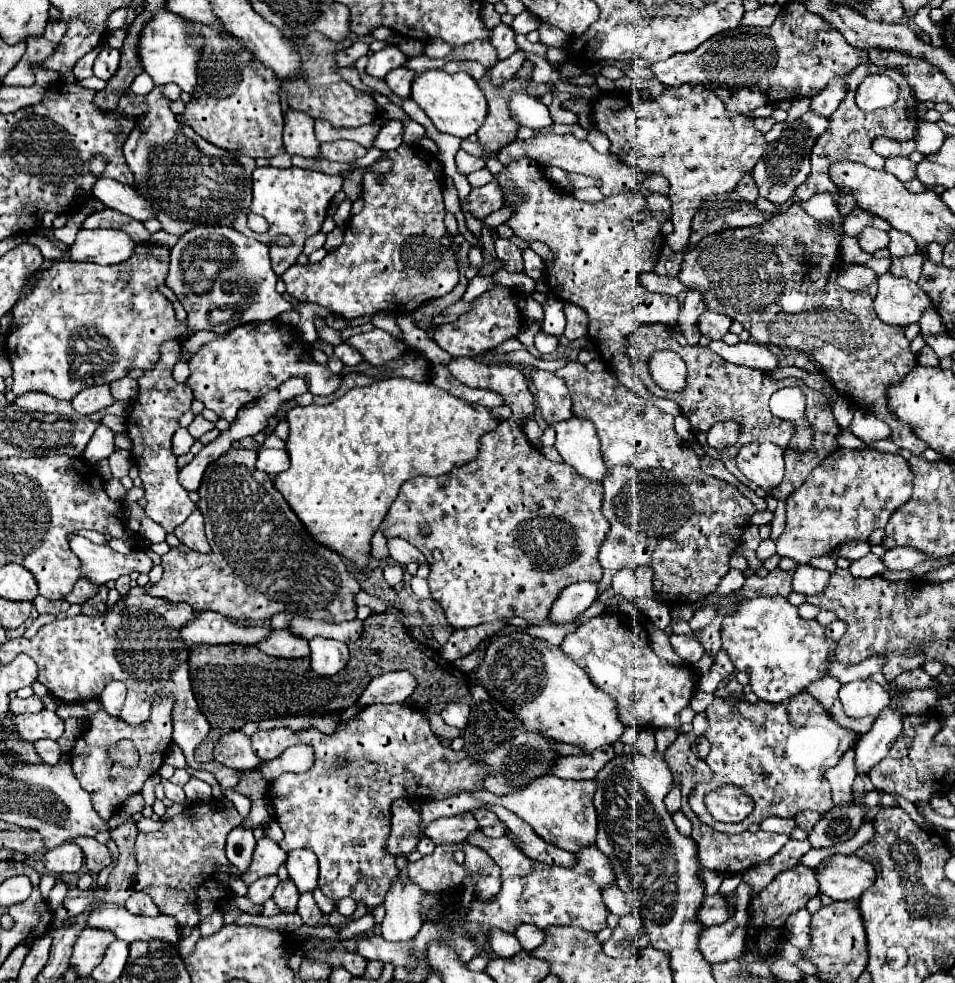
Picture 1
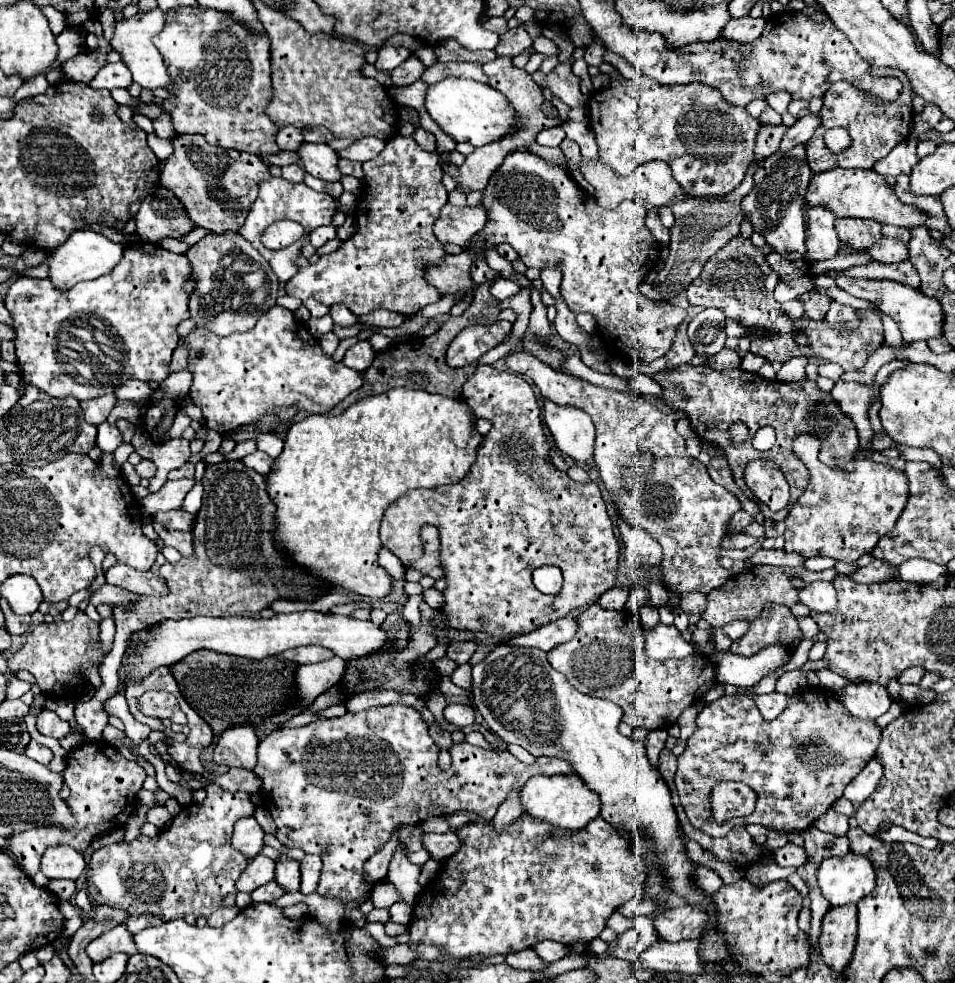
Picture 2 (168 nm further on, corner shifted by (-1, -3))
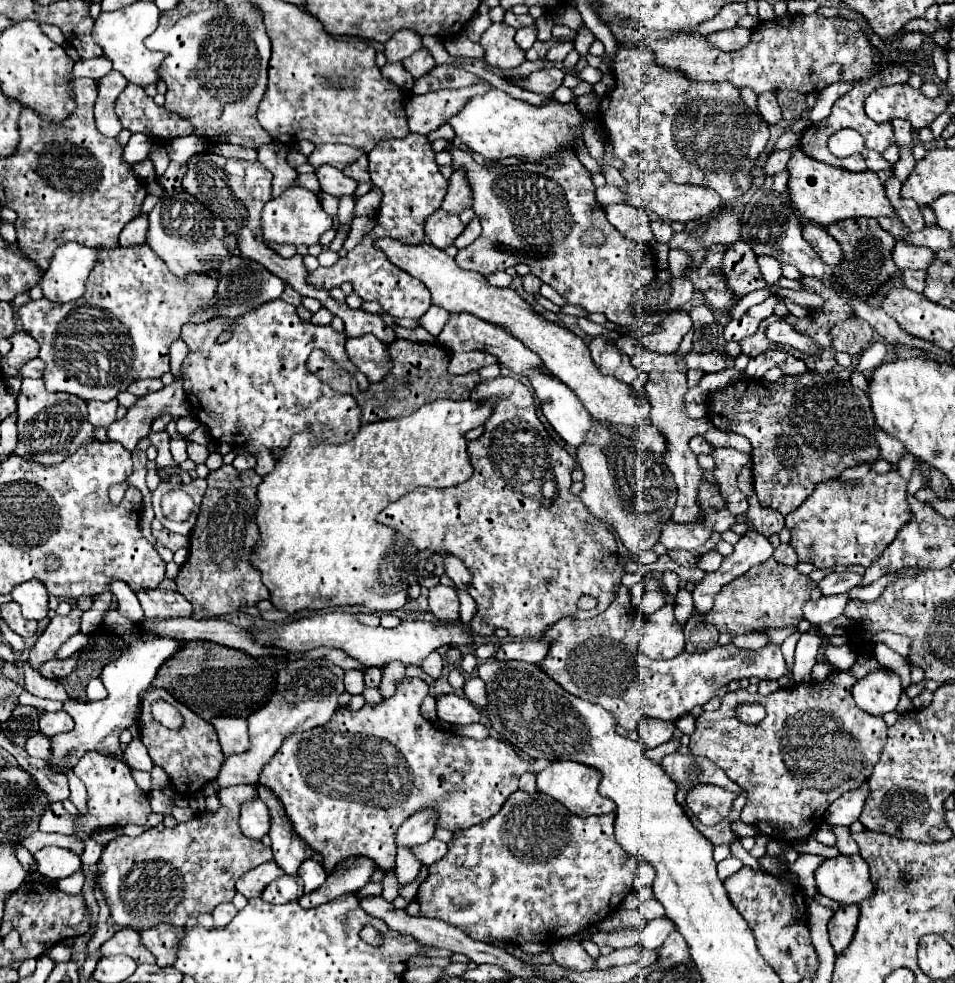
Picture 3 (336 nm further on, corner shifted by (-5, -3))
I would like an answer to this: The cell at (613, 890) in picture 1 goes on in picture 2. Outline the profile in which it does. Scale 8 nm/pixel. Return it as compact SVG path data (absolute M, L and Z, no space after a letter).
M635 894L629 902L625 902L623 906L619 906L617 910L623 914L623 916L627 916L627 918L633 918L635 916L635 910L637 910L637 906L639 906L639 902L643 900L643 894Z

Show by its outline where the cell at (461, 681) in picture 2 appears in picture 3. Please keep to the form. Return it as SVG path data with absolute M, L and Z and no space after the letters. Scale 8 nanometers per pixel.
M471 674L465 680L465 688L463 688L465 696L477 706L477 708L485 708L487 704L487 692L485 692L485 684L477 674Z

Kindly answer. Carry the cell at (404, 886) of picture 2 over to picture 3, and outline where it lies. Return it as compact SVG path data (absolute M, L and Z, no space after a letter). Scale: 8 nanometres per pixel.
M421 810L421 812L413 814L409 820L405 820L397 828L395 844L411 850L413 846L429 842L433 838L433 832L435 832L435 822L437 822L437 818L431 810Z

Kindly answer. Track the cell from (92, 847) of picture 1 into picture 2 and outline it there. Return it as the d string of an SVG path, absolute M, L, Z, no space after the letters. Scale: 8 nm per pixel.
M209 784L205 802L195 802L183 808L173 820L171 826L161 830L157 836L139 836L133 842L119 842L111 846L103 846L93 852L91 862L87 866L87 892L97 906L113 906L129 912L129 916L151 914L161 920L177 920L185 914L193 912L199 916L209 916L213 910L221 906L235 904L235 882L239 874L249 864L249 858L231 846L233 824L241 816L249 816L255 812L249 792L227 792L219 784Z

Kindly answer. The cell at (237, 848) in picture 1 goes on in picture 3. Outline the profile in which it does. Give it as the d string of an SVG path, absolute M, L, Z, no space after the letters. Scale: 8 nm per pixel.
M257 798L241 806L239 818L241 832L251 840L261 840L269 832L269 812L267 806Z

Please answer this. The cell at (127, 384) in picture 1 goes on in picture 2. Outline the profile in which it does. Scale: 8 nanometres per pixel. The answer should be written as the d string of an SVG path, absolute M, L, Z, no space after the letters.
M127 380L125 384L121 384L115 394L119 400L133 400L133 402L139 402L139 400L149 400L151 398L151 386L149 382L141 382L141 380Z

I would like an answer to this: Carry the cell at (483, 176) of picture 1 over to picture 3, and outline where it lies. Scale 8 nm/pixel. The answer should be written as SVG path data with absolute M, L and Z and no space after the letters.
M476 216L467 225L463 233L455 239L454 245L457 247L458 250L463 249L474 242L474 240L476 240L481 235L481 232L482 228L480 220Z

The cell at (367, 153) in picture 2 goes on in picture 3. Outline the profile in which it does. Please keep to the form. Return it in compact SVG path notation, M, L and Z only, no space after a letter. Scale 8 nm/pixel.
M321 144L313 150L313 154L309 156L309 162L315 168L319 168L321 164L333 164L339 170L345 170L349 164L353 164L363 154L365 152L361 148L353 148L345 144Z

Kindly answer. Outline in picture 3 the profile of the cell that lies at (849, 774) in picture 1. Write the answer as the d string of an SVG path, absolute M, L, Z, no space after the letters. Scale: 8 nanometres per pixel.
M829 826L829 830L837 836L835 846L837 846L837 850L841 854L859 854L859 846L857 846L857 842L853 842L849 828L845 828L845 826Z

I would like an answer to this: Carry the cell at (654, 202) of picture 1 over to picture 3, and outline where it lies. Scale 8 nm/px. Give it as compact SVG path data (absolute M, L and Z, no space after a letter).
M653 220L651 222L651 230L653 230L657 242L665 242L667 244L669 238L673 236L673 228L667 222L663 222L663 220Z

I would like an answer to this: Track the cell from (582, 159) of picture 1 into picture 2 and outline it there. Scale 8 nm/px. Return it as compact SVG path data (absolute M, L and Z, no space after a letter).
M599 160L589 162L589 164L581 162L581 172L587 178L587 182L595 188L595 202L605 210L617 208L623 200L635 200L635 202L641 202L651 208L661 208L661 206L667 206L671 200L685 200L687 198L685 190L671 176L671 170L663 160L651 160L647 164L641 164L629 176L615 176L615 172L609 170L609 166L605 166Z

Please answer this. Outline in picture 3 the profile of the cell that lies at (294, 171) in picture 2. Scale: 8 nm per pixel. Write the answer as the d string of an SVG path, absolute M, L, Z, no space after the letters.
M299 174L299 176L297 176L297 184L299 184L299 186L303 186L303 188L313 190L315 194L319 194L319 190L321 190L315 174Z

